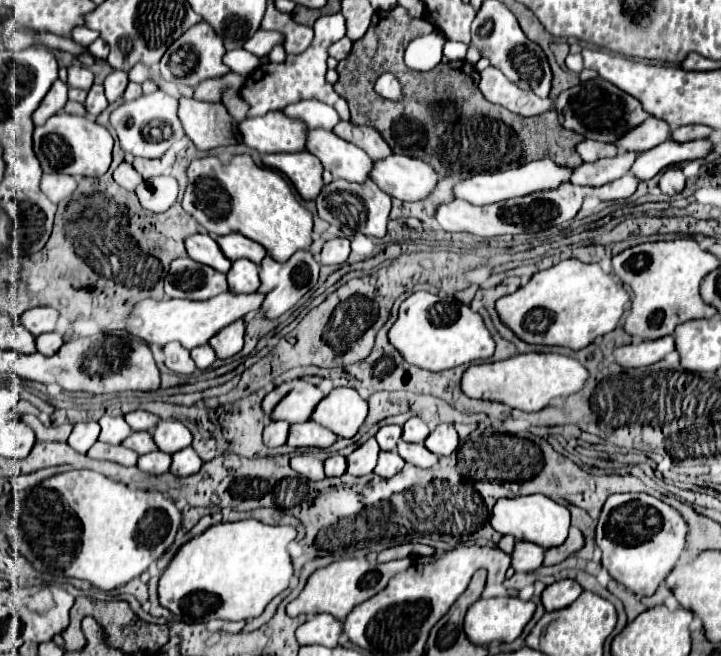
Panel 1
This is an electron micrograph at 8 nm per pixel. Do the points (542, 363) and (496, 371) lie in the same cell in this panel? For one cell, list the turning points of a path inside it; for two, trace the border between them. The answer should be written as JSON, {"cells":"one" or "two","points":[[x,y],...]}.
{"cells":"one","points":[[519,363]]}

